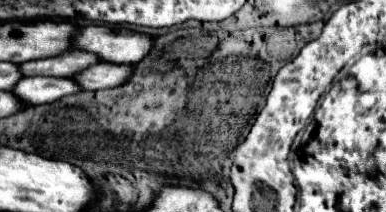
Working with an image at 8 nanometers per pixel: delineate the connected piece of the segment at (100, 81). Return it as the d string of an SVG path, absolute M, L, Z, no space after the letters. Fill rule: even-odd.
M97 63L89 67L87 71L79 73L75 81L85 89L85 91L97 91L97 89L111 89L111 87L121 87L121 83L127 83L131 75L135 73L137 65L119 65L119 63Z

